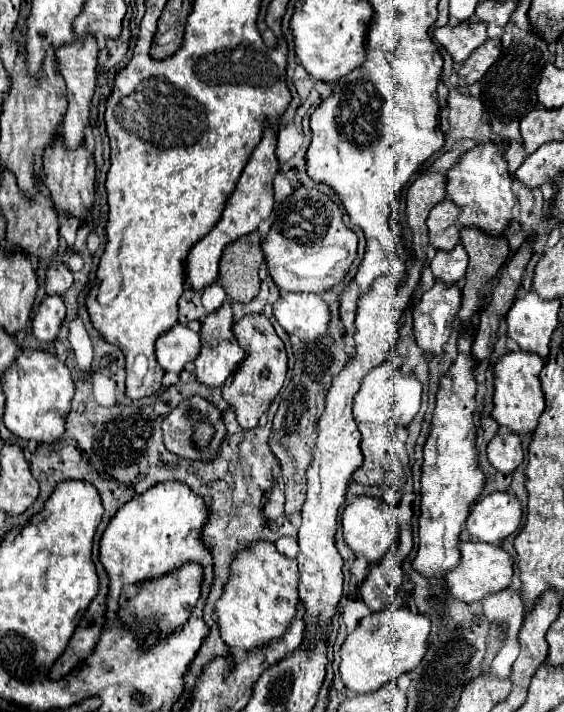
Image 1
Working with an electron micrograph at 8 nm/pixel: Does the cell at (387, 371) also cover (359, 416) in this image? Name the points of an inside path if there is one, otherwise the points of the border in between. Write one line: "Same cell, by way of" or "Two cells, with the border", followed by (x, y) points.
Same cell, by way of (379, 387), (367, 407)

